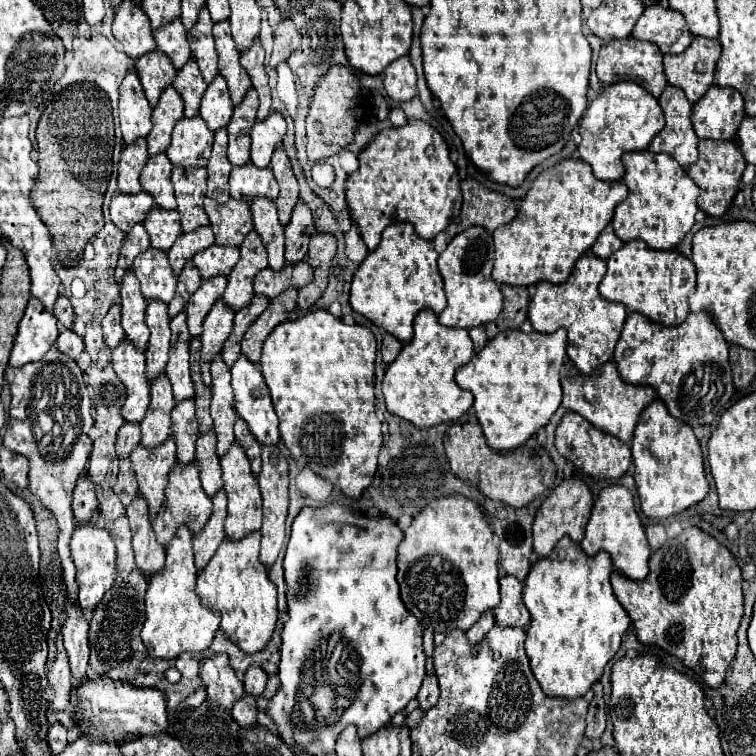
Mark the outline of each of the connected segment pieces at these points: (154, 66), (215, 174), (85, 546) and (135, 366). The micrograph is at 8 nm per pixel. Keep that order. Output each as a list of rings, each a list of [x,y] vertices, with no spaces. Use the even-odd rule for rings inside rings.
[[[152,51],[140,57],[136,61],[136,73],[140,77],[150,107],[156,107],[160,93],[170,87],[176,77],[176,69],[172,69],[172,63],[160,51]]]
[[[220,129],[214,133],[214,149],[206,165],[208,169],[208,193],[206,195],[218,203],[226,203],[230,199],[228,175],[232,171],[232,165],[226,157],[226,147],[228,147],[228,133],[226,129]]]
[[[78,525],[72,541],[72,559],[76,565],[76,583],[78,583],[78,603],[82,609],[94,609],[102,595],[114,585],[116,579],[116,547],[106,529],[98,529],[94,525]]]
[[[124,339],[112,351],[112,363],[118,379],[126,387],[126,401],[120,409],[124,421],[140,423],[150,405],[150,383],[146,379],[146,355],[136,351],[128,339]]]

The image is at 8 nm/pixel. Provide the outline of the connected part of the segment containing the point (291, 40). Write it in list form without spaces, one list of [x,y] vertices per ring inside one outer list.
[[[290,19],[280,21],[278,29],[274,31],[274,51],[270,57],[270,67],[276,69],[282,61],[286,61],[300,47],[300,39],[302,35],[296,31]]]

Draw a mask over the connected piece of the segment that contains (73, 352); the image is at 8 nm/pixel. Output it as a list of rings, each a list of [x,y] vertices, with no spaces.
[[[62,329],[62,333],[58,335],[58,349],[70,355],[72,359],[78,359],[80,353],[84,351],[84,343],[72,329]]]

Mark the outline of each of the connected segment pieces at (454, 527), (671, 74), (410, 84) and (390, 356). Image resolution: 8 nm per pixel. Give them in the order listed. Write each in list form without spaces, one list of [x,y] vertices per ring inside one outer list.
[[[448,495],[430,501],[406,529],[404,541],[398,547],[398,585],[404,607],[420,621],[424,629],[450,633],[452,629],[470,629],[488,609],[500,603],[498,593],[498,545],[486,523],[484,513],[474,501],[460,495]]]
[[[694,37],[694,41],[690,43],[690,47],[680,53],[680,55],[664,55],[664,73],[670,85],[680,87],[686,93],[686,99],[690,103],[696,103],[706,91],[708,87],[714,83],[714,67],[720,59],[720,41],[718,39],[702,39],[702,37]]]
[[[400,57],[384,71],[384,87],[390,99],[402,103],[416,95],[416,73],[408,57]]]
[[[384,333],[384,337],[382,337],[382,347],[380,347],[380,353],[382,353],[384,363],[390,365],[390,363],[396,359],[396,355],[400,353],[400,349],[402,349],[402,343],[400,343],[394,335]]]

